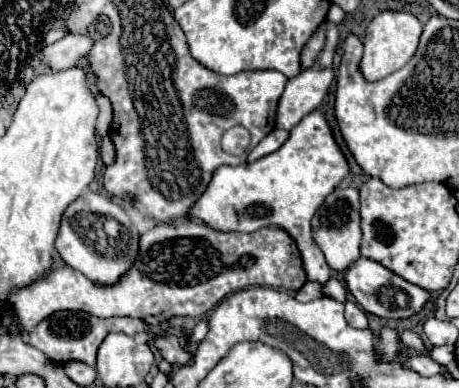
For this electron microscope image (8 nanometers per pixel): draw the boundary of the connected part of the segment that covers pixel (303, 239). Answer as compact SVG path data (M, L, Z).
M312 110L290 130L288 140L276 152L252 164L220 166L190 214L220 232L254 232L264 226L284 228L300 248L308 280L324 284L330 278L330 268L318 244L312 240L310 220L326 196L348 174L348 160L334 140L326 116L320 110Z

